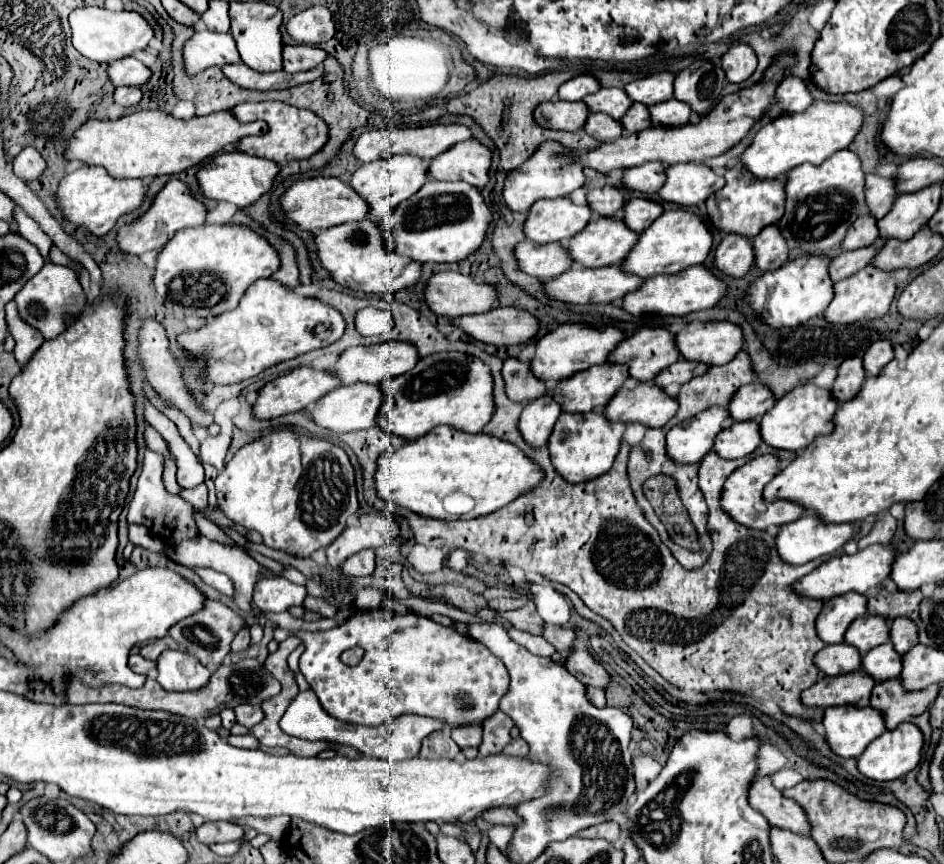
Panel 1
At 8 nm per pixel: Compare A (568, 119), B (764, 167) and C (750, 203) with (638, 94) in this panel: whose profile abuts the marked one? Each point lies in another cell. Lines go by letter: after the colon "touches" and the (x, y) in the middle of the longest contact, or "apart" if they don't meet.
A: apart
B: apart
C: apart

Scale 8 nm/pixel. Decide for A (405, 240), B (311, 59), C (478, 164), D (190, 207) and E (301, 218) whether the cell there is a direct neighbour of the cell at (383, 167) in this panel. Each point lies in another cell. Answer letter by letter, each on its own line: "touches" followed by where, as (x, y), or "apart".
A: touches (403, 201)
B: apart
C: touches (426, 170)
D: apart
E: touches (359, 196)

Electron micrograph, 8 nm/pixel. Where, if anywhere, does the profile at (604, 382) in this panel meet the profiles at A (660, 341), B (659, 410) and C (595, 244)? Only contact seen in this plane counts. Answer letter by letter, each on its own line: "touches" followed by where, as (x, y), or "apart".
A: touches (620, 364)
B: touches (609, 399)
C: apart

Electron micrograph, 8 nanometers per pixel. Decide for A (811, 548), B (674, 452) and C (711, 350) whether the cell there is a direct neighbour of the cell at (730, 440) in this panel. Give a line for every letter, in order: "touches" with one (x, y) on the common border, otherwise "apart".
A: apart
B: touches (717, 433)
C: apart

